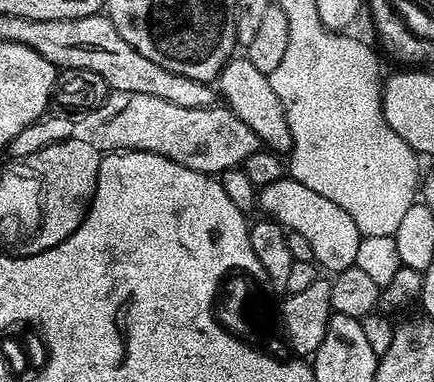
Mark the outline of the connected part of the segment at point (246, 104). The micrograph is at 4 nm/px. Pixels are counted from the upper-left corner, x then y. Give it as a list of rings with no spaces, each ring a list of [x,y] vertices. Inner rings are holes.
[[[233,57],[220,70],[216,87],[228,109],[250,125],[261,144],[276,153],[286,153],[292,148],[292,134],[281,101],[275,96],[268,76],[259,72],[246,57]]]

